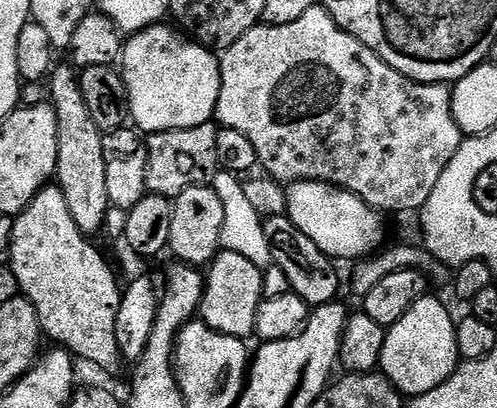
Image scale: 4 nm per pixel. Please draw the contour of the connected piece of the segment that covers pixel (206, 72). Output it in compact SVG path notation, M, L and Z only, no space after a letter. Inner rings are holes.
M167 23L130 34L123 42L121 54L130 120L136 121L134 124L147 135L208 124L215 117L221 95L219 62L212 50Z

